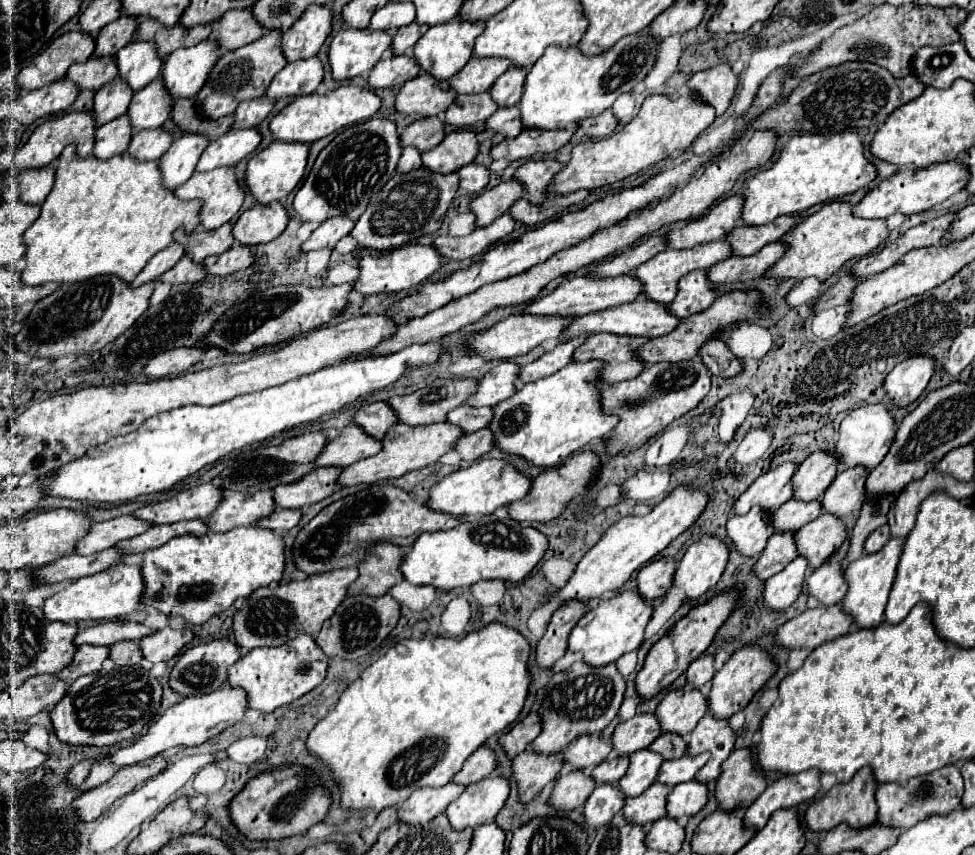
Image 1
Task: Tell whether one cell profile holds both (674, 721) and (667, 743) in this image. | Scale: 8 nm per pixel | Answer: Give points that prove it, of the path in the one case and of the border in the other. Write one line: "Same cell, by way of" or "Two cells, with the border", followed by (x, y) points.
Two cells, with the border (661, 734), (674, 733), (679, 735), (679, 737), (684, 737), (687, 739)

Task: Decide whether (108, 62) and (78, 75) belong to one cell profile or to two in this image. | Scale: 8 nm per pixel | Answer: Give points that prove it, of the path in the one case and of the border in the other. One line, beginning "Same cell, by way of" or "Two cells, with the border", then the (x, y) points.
Same cell, by way of (81, 79)

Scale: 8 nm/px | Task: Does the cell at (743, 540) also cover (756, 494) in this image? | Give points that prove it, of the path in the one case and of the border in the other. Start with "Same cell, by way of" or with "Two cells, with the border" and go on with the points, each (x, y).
Two cells, with the border (733, 516), (746, 515), (753, 507), (756, 506), (760, 507), (763, 511), (766, 511), (769, 514)

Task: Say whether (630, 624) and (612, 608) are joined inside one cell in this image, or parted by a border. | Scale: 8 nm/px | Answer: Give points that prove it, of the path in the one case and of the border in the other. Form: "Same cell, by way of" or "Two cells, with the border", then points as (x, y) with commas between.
Same cell, by way of (623, 619)

